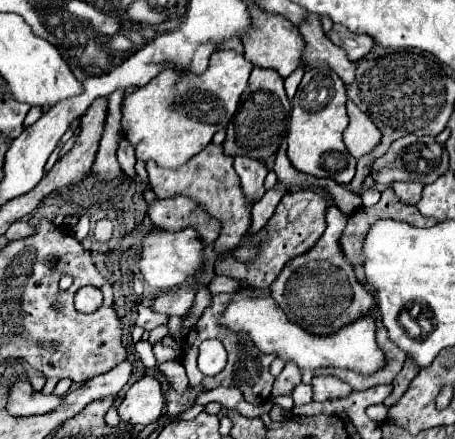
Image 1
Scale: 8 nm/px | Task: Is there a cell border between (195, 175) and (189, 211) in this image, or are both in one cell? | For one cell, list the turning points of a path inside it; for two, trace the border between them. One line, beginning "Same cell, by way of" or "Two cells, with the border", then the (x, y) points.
Two cells, with the border (157, 198), (163, 199), (174, 195), (185, 195), (197, 201), (211, 216), (217, 218), (222, 224), (221, 233), (214, 244)

